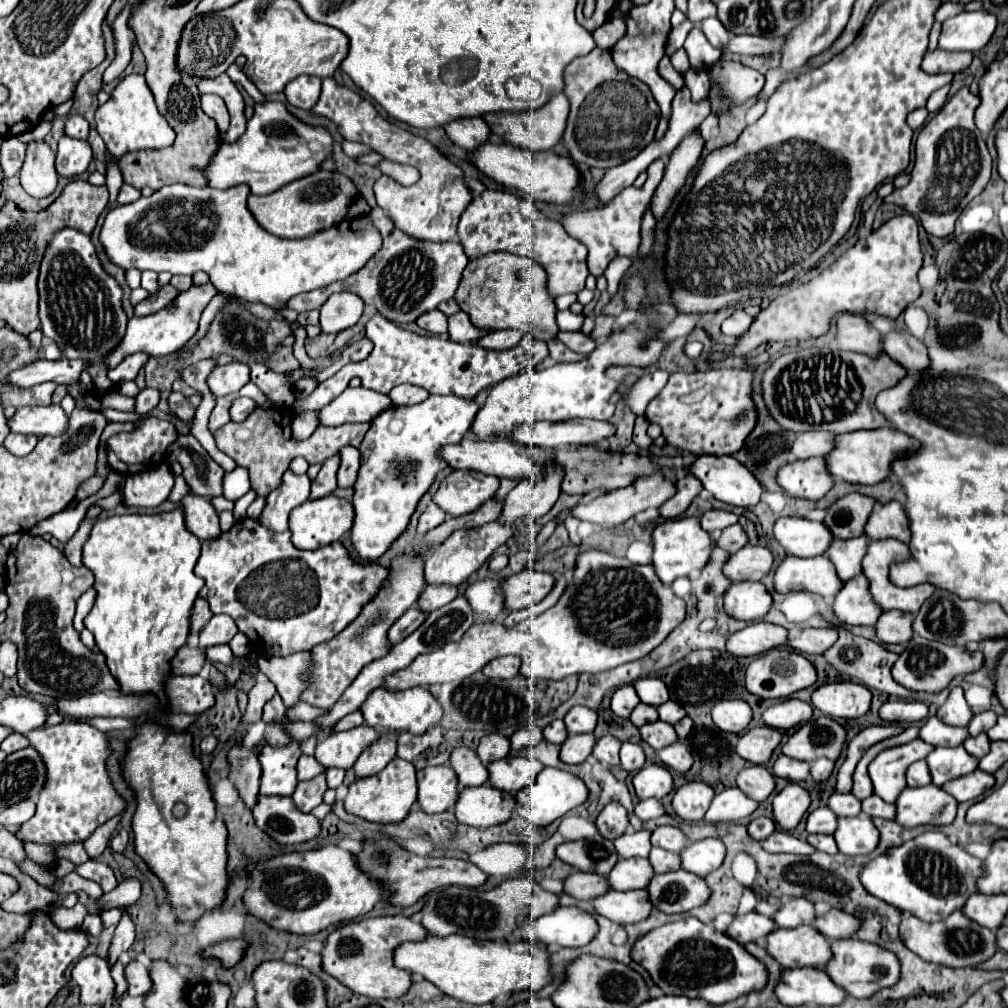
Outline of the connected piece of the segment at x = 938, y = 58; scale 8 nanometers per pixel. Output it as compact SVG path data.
M944 49L926 51L922 59L922 71L926 73L960 73L970 67L972 53L950 53Z

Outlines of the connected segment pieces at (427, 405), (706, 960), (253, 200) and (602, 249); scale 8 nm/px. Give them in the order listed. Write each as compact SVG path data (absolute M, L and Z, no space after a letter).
M430 395L426 401L410 407L390 407L382 415L372 421L362 445L360 445L360 471L358 481L354 485L354 525L350 529L352 545L358 551L360 561L374 563L392 541L406 529L410 515L416 509L420 497L432 485L436 473L446 467L442 459L438 459L438 451L448 443L460 443L468 433L480 405L474 399L458 399L456 395Z
M696 917L666 923L644 935L636 941L634 959L644 965L666 995L704 999L714 1005L724 1005L752 991L762 991L768 983L768 969L764 963L750 955L740 943L714 927L704 925Z
M316 171L312 175L306 175L302 179L296 179L294 183L288 183L286 187L266 195L266 197L248 197L248 209L254 213L256 221L272 235L284 237L284 239L300 239L310 237L314 233L320 233L324 229L330 229L344 221L348 215L350 205L360 195L356 185L350 177L342 175L340 171Z
M656 159L650 167L648 167L648 179L644 183L644 187L640 189L624 189L618 197L614 197L608 205L602 205L598 209L590 209L590 211L572 211L568 215L560 215L558 223L562 223L562 227L568 231L568 235L572 235L574 239L578 239L580 243L586 245L588 249L588 271L594 277L604 275L608 263L614 257L634 257L640 245L640 223L642 217L650 205L650 197L656 191L658 183L662 181L664 175L664 167L666 163L662 159Z

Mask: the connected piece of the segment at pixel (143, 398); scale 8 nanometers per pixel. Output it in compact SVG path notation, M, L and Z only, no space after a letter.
M146 387L140 391L140 395L136 397L136 413L138 415L148 415L152 409L156 409L160 401L160 391L158 389L152 389L152 387Z

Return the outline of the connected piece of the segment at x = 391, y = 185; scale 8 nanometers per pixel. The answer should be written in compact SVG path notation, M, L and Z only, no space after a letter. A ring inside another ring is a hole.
M332 77L322 79L322 95L318 103L312 107L312 113L322 115L332 123L336 123L344 139L364 143L382 157L394 163L412 165L420 171L420 181L416 181L410 187L396 183L388 175L380 177L374 185L378 205L388 213L388 217L396 223L398 229L416 239L426 241L448 241L456 237L460 213L466 209L466 203L470 203L470 199L474 197L468 185L464 183L464 171L458 165L454 165L424 137L418 137L386 121L370 101L366 101L360 93L338 85Z

